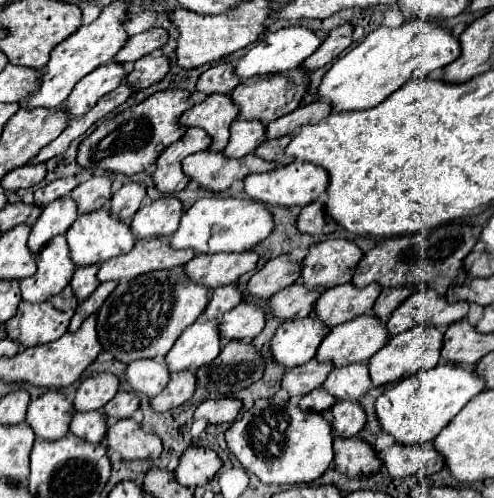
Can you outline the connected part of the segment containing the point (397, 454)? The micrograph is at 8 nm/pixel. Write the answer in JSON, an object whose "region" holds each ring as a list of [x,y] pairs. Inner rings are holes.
{"region":[[[434,443],[424,445],[400,445],[380,451],[380,459],[392,477],[408,477],[426,471],[430,465],[430,475],[444,467],[444,457],[434,449]]]}

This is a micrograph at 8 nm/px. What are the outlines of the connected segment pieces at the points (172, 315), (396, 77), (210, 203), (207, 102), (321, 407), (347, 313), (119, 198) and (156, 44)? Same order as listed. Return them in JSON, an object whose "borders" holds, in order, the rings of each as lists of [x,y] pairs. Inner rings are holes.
{"borders":[[[[182,267],[152,271],[134,281],[120,281],[98,311],[98,337],[118,361],[130,363],[146,357],[164,357],[182,331],[192,325],[208,305],[210,289],[188,281]]],[[[408,19],[400,27],[378,27],[344,57],[336,59],[320,85],[322,101],[328,101],[336,111],[354,111],[380,105],[390,93],[400,89],[416,69],[430,63],[430,73],[450,65],[460,55],[458,37],[450,29],[428,19]]],[[[208,197],[198,199],[180,221],[178,231],[170,237],[174,249],[192,247],[196,253],[240,253],[250,251],[256,243],[264,241],[274,229],[272,213],[264,203],[238,197]]],[[[212,93],[202,103],[190,107],[182,117],[180,123],[186,127],[204,127],[206,133],[212,137],[212,151],[224,149],[230,137],[230,123],[238,117],[236,105],[232,105],[230,95]]],[[[318,387],[318,389],[310,391],[308,395],[304,395],[298,405],[304,411],[318,411],[318,413],[322,413],[322,411],[330,409],[334,403],[336,403],[336,399],[324,387]]],[[[352,283],[336,285],[334,289],[326,289],[314,305],[314,313],[328,325],[340,325],[350,321],[362,313],[368,313],[374,301],[380,295],[380,285],[368,285],[364,289],[356,289]]],[[[126,183],[120,191],[114,193],[110,201],[110,211],[122,221],[130,221],[134,213],[140,209],[146,197],[146,185],[142,183]]],[[[148,29],[144,33],[138,33],[126,41],[126,45],[116,53],[112,61],[122,65],[136,63],[140,57],[160,49],[166,43],[166,39],[168,39],[168,33],[164,29]]]]}

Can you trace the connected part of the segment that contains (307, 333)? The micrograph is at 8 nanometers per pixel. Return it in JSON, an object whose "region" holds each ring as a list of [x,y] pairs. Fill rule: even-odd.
{"region":[[[316,315],[284,321],[272,339],[272,355],[286,369],[304,365],[316,355],[318,345],[328,333],[330,329]]]}

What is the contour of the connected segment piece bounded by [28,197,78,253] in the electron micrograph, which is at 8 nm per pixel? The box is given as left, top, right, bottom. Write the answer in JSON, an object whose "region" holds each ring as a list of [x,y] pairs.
{"region":[[[62,197],[60,201],[52,201],[52,205],[46,205],[40,219],[32,225],[32,233],[28,239],[30,251],[38,253],[52,237],[66,233],[76,217],[78,209],[72,197]]]}

